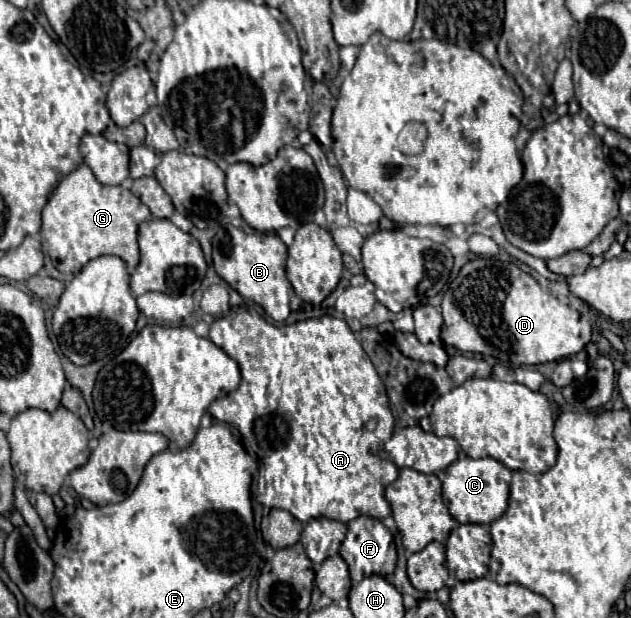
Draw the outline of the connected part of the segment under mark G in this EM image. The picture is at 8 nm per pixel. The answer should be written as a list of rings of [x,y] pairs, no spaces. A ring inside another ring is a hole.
[[[80,165],[60,181],[42,211],[42,247],[52,265],[66,275],[74,277],[88,261],[102,255],[116,255],[134,269],[140,261],[138,253],[138,225],[152,219],[150,209],[128,189],[108,187],[96,181],[88,165]]]

